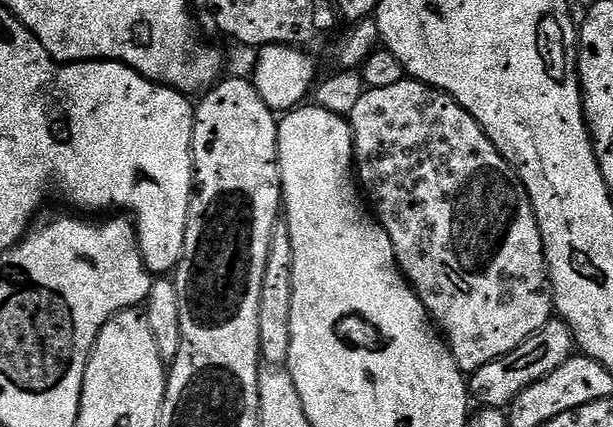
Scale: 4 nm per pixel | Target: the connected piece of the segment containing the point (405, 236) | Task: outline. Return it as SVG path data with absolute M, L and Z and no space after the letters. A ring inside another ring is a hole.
M406 78L398 82L398 86L385 86L383 90L369 88L362 94L362 98L358 98L350 117L354 168L358 173L359 187L371 211L386 230L386 234L390 234L390 242L396 251L400 271L404 273L414 291L420 295L420 301L427 306L428 315L432 317L444 339L448 341L448 348L454 354L460 371L471 374L482 366L510 354L510 350L522 346L526 338L530 338L547 326L554 316L552 280L548 277L548 263L544 257L540 227L524 183L516 176L516 169L506 162L506 158L502 158L494 142L486 138L482 126L478 126L478 122L474 122L474 118L470 118L470 114L466 114L466 110L462 110L462 106L458 106L454 98L450 98L437 88L431 88L423 79L412 79L416 78Z

